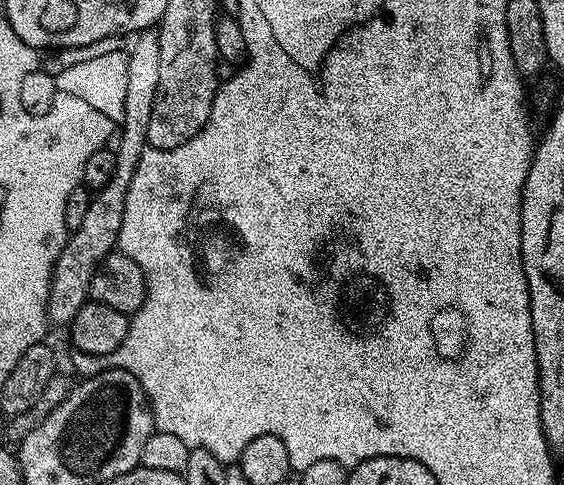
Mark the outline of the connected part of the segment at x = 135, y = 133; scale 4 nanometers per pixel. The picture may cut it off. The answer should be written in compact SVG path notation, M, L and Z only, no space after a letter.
M148 30L140 33L133 48L128 49L128 85L125 93L125 108L121 127L123 133L119 136L119 145L114 145L115 165L113 174L104 188L98 189L97 194L92 195L89 202L89 210L85 210L85 218L81 226L67 237L67 244L61 250L61 254L55 263L55 269L51 275L49 286L49 302L47 303L47 319L52 325L70 325L72 318L81 310L81 306L88 303L91 295L91 283L93 274L97 274L97 266L109 253L116 251L121 234L121 222L125 222L125 194L129 190L129 182L133 182L133 170L137 170L137 162L141 162L141 154L149 147L147 135L149 134L149 118L153 118L153 102L157 98L157 85L161 76L161 52L159 35L156 31Z

